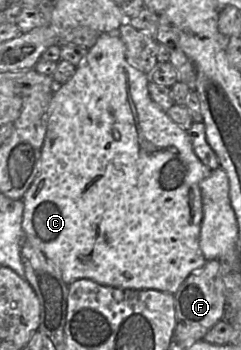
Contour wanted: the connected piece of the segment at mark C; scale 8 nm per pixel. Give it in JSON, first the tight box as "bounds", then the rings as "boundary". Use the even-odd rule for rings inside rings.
{"bounds":[22,33,211,294],"boundary":[[[101,33],[76,67],[73,76],[64,84],[57,85],[49,107],[47,131],[42,146],[38,170],[25,192],[22,229],[26,240],[43,252],[69,285],[79,279],[90,279],[99,284],[124,289],[154,289],[175,294],[184,280],[200,270],[206,259],[199,247],[199,236],[203,218],[200,182],[211,171],[194,153],[186,130],[163,111],[148,91],[149,76],[132,66],[126,56],[126,47],[117,33]]]}

